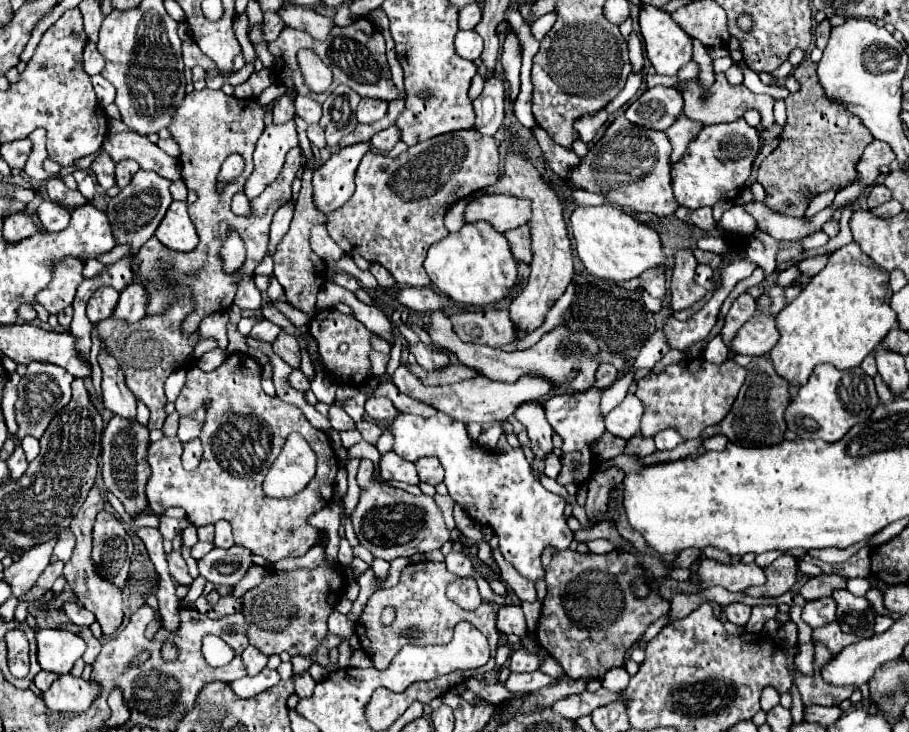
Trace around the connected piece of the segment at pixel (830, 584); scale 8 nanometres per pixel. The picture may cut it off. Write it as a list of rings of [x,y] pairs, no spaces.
[[[818,575],[806,581],[806,585],[800,589],[800,595],[806,601],[814,601],[828,597],[834,589],[844,589],[844,587],[846,587],[846,579],[840,575]]]

